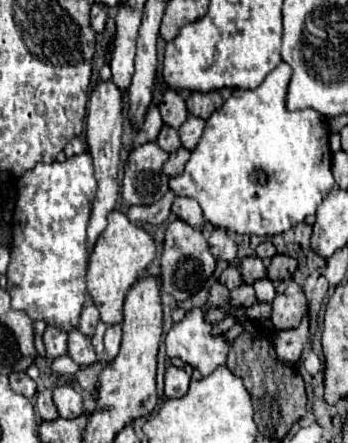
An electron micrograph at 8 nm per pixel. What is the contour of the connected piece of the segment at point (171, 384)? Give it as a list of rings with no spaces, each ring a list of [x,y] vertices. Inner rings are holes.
[[[168,367],[166,377],[164,377],[164,397],[184,397],[188,393],[190,385],[190,375],[184,369],[178,367]]]

